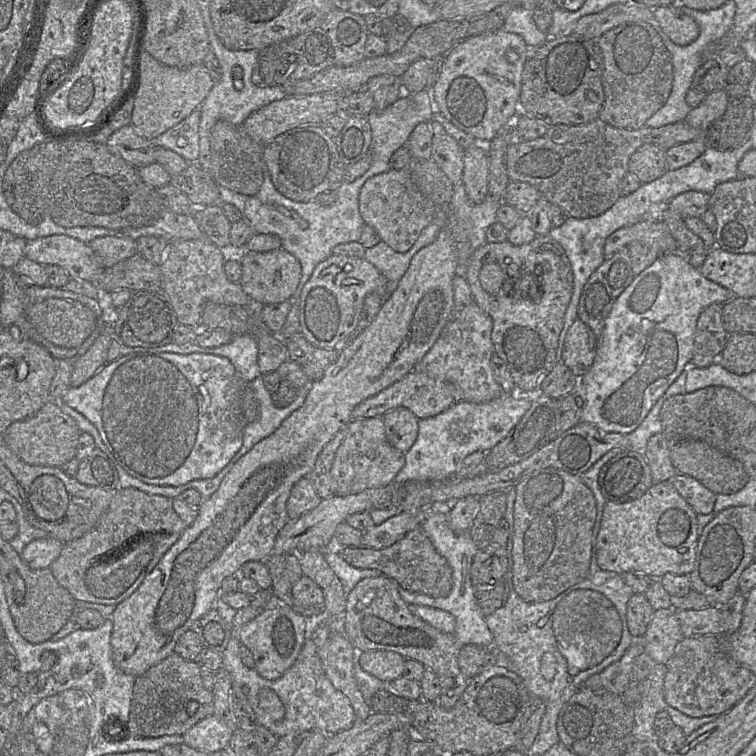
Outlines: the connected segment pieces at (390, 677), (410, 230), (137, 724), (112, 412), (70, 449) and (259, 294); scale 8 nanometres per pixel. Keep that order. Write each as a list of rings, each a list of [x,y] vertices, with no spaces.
[[[361,650],[359,659],[364,671],[388,683],[403,676],[405,661],[399,653],[385,650]]]
[[[408,168],[369,178],[359,194],[359,211],[365,225],[374,228],[381,241],[399,253],[407,252],[437,216],[435,204],[419,191]]]
[[[173,652],[136,677],[124,734],[138,738],[184,735],[197,722],[211,715],[214,715],[212,691],[203,686],[200,666]]]
[[[133,352],[106,363],[92,378],[78,387],[70,387],[60,400],[74,408],[95,425],[102,441],[108,448],[109,458],[130,476],[142,482],[160,486],[180,486],[192,480],[209,479],[220,472],[240,449],[243,441],[244,417],[242,398],[245,382],[233,364],[225,357],[212,354],[177,354],[170,352]]]
[[[50,400],[31,418],[13,422],[6,429],[4,440],[20,459],[30,465],[62,467],[76,458],[80,434],[76,422],[61,410],[58,401]]]
[[[281,248],[267,252],[244,250],[237,254],[242,270],[240,284],[254,305],[281,303],[292,297],[301,278],[301,264],[295,256]]]

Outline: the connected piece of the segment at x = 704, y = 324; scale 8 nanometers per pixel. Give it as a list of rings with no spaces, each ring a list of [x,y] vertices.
[[[711,304],[700,314],[694,335],[691,365],[699,368],[718,362],[728,333],[722,325],[723,304]]]

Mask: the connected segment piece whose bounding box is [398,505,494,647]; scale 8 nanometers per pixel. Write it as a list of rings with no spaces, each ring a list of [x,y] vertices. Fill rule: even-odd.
[[[439,505],[421,524],[436,550],[448,561],[452,568],[452,589],[445,597],[435,598],[429,595],[410,592],[398,587],[402,599],[408,604],[424,605],[451,613],[456,620],[455,639],[461,647],[475,644],[483,647],[493,647],[493,634],[488,628],[485,616],[482,614],[475,597],[475,587],[471,580],[471,566],[480,545],[476,543],[469,532],[457,533],[449,524],[449,506]]]

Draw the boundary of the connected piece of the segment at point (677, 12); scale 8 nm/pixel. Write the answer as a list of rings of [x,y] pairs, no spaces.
[[[678,5],[658,6],[653,15],[663,33],[678,45],[687,45],[699,35],[699,27],[695,20],[682,12]]]

